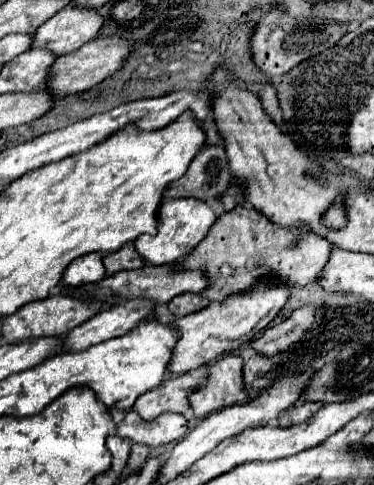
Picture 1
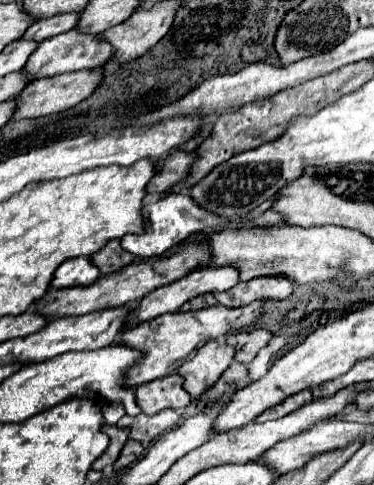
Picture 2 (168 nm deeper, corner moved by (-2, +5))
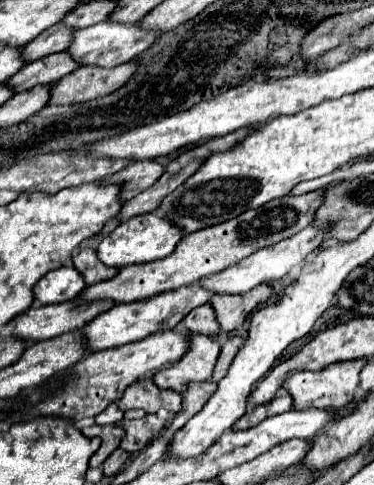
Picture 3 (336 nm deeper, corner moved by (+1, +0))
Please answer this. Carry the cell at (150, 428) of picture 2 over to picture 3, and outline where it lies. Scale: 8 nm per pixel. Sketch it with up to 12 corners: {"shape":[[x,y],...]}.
{"shape":[[156,415],[126,421],[120,447],[142,451],[164,429]]}

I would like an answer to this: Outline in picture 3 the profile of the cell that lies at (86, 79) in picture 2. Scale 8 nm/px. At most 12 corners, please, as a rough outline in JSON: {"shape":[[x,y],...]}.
{"shape":[[138,59],[62,77],[50,105],[84,103],[120,89]]}

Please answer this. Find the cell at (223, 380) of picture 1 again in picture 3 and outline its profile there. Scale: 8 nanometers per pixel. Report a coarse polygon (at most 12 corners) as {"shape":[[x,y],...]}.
{"shape":[[190,333],[190,353],[158,371],[158,389],[186,393],[190,381],[208,381],[220,345]]}

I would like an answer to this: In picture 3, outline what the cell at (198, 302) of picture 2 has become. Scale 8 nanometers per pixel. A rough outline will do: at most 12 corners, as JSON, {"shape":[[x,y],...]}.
{"shape":[[210,303],[192,309],[180,327],[192,333],[218,335]]}

